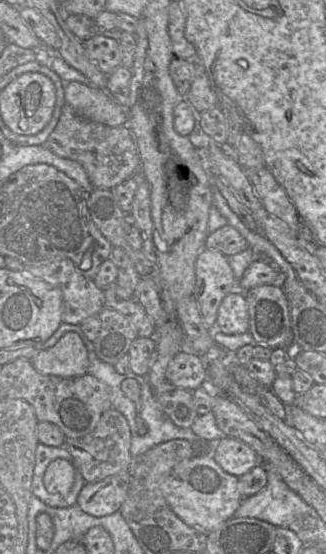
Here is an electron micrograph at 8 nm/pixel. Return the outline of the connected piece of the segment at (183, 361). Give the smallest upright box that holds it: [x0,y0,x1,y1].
[167,348,206,392]

